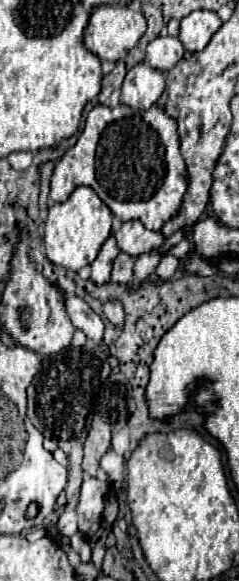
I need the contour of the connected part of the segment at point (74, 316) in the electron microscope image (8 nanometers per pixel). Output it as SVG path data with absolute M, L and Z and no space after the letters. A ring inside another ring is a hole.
M77 295L67 297L67 313L69 313L73 325L77 329L81 329L87 335L87 339L101 345L103 329L105 329L103 319L81 297L77 297Z

